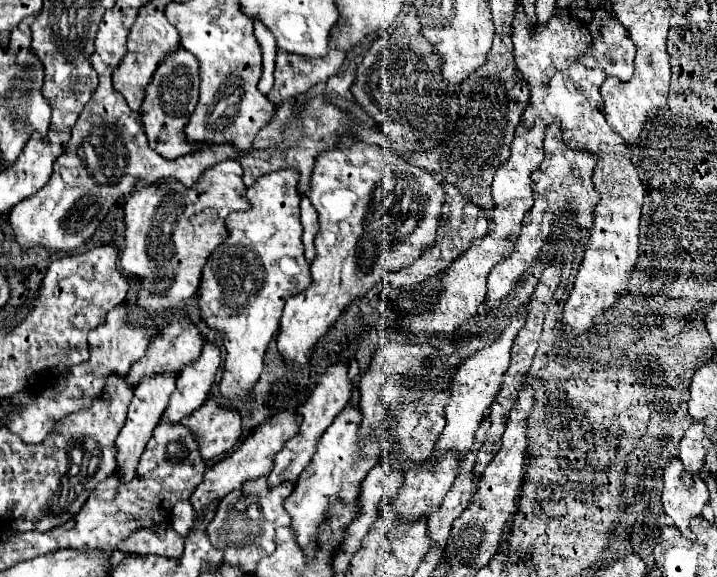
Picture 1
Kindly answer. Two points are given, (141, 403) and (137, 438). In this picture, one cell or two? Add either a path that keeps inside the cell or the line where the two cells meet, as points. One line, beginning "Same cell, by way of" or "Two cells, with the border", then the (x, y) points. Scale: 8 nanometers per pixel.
Same cell, by way of (146, 421)

